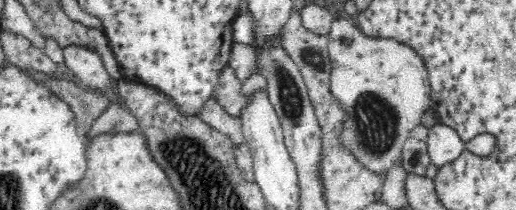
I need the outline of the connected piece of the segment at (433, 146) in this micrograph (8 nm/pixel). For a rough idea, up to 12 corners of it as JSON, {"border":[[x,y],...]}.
{"border":[[448,124],[430,127],[428,149],[441,168],[462,156],[465,141]]}

